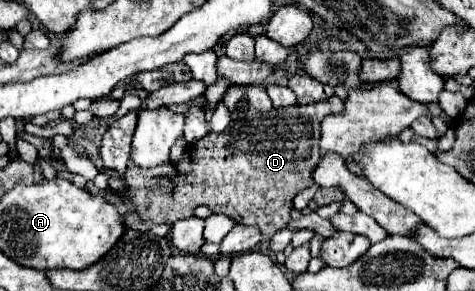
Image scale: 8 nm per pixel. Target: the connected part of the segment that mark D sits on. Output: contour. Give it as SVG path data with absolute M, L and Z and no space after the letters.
M331 96L327 100L307 104L307 106L287 106L273 108L271 112L251 118L251 120L233 120L221 134L207 134L195 144L189 144L185 152L177 160L169 160L155 170L139 170L133 160L129 160L127 170L123 174L125 196L135 206L135 212L127 210L125 226L135 230L149 230L155 224L173 224L181 218L193 214L193 210L201 204L209 206L215 214L225 214L237 224L257 226L261 230L263 240L271 240L275 232L283 230L289 222L289 212L293 208L293 198L297 192L313 186L313 170L319 162L319 132L321 118L327 114L335 114L341 110L343 100Z

